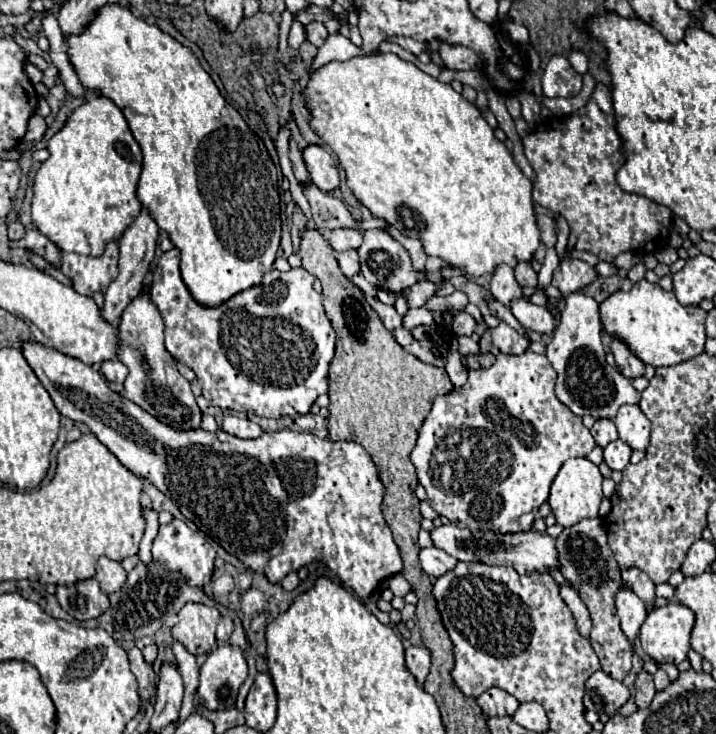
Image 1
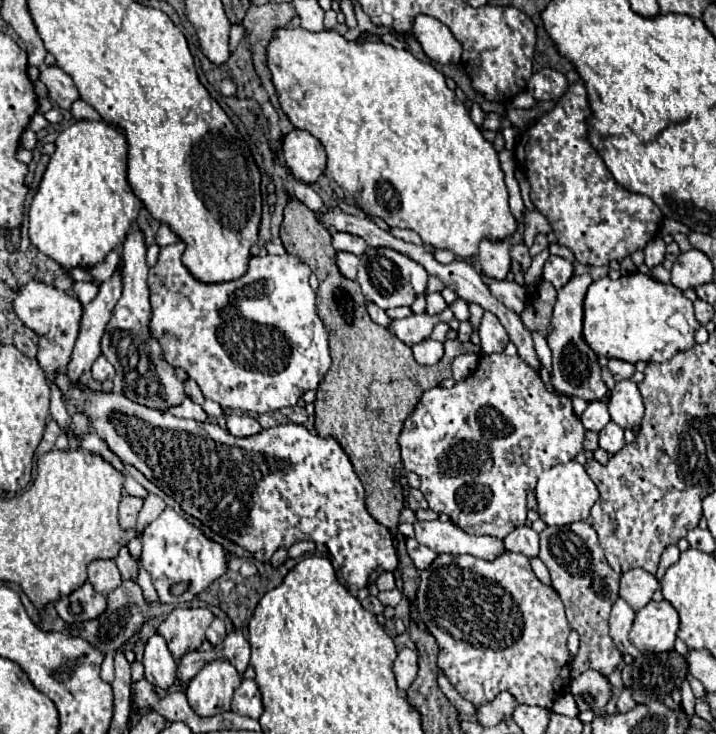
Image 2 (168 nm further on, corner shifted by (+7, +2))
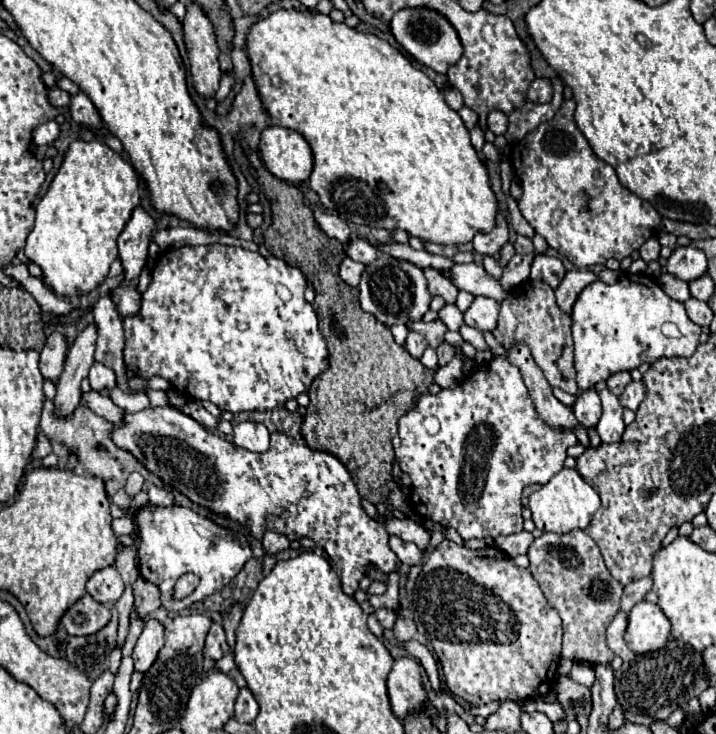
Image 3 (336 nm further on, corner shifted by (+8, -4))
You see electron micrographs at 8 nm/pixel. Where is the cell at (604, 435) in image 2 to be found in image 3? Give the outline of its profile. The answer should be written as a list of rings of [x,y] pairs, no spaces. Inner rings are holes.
[[[608,388],[600,390],[600,398],[602,398],[604,412],[602,412],[602,418],[596,426],[596,430],[604,444],[616,444],[616,442],[620,442],[620,438],[626,430],[626,426],[622,422],[622,406]]]

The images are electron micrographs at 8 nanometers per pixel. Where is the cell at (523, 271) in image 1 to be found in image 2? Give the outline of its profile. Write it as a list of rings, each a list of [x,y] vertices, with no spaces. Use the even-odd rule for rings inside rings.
[[[521,242],[521,244],[517,244],[517,246],[511,246],[511,258],[513,258],[515,262],[519,262],[523,270],[527,270],[527,268],[529,268],[529,264],[531,264],[529,248],[527,248],[523,242]]]

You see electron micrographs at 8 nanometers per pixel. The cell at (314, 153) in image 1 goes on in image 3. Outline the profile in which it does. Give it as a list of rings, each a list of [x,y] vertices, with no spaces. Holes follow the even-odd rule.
[[[270,126],[262,132],[260,154],[266,168],[280,180],[300,184],[312,172],[312,148],[294,130]]]

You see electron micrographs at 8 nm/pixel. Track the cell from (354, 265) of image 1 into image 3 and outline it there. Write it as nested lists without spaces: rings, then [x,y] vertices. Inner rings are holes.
[[[344,258],[342,264],[340,264],[340,276],[346,284],[350,286],[356,286],[360,282],[360,274],[364,272],[364,264],[360,262],[354,262],[350,258]]]

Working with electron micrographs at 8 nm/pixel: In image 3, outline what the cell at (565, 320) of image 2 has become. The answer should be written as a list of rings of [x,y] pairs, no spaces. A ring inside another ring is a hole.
[[[572,270],[566,274],[566,278],[562,280],[562,284],[556,288],[556,300],[562,312],[570,314],[574,308],[576,298],[580,296],[580,292],[592,284],[598,276],[592,274],[590,270]]]

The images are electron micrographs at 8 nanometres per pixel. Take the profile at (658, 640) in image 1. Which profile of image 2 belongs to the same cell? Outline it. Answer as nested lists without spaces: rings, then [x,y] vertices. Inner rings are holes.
[[[649,602],[635,614],[629,640],[641,652],[673,650],[679,630],[679,614],[669,602]]]

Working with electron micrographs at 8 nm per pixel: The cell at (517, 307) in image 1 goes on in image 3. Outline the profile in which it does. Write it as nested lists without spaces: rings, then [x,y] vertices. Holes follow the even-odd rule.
[[[476,262],[454,264],[452,284],[474,296],[488,296],[496,302],[502,302],[504,296],[508,296],[508,292],[504,292],[504,288],[500,288],[500,282],[494,280],[492,276],[488,276],[486,270]]]

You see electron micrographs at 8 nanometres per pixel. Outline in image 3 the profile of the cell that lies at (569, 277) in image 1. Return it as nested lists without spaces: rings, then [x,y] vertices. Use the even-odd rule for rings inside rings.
[[[536,254],[532,262],[532,274],[530,274],[532,280],[542,280],[552,288],[556,288],[564,276],[566,276],[566,268],[560,258],[554,258],[548,254],[542,254],[542,256]]]

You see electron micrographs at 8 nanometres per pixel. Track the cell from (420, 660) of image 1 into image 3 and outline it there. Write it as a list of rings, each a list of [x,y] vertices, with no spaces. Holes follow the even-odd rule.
[[[404,656],[398,658],[388,674],[388,696],[392,710],[398,718],[404,718],[412,710],[420,710],[428,700],[420,680],[418,660]]]

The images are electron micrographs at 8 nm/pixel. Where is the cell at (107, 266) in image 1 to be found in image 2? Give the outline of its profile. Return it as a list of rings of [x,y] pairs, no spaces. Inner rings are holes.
[[[115,250],[109,252],[107,258],[105,258],[105,262],[101,262],[101,264],[97,264],[97,266],[91,268],[93,278],[95,278],[97,282],[105,282],[105,280],[109,280],[109,278],[115,274],[115,270],[117,270],[119,260],[121,260],[121,258],[119,258],[119,254],[117,254]]]

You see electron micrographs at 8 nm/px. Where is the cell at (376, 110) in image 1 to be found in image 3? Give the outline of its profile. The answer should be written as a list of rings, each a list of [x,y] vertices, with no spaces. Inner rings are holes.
[[[278,10],[270,16],[256,22],[248,34],[248,56],[254,72],[254,80],[258,86],[260,100],[270,114],[270,118],[284,128],[300,132],[314,152],[314,170],[308,178],[310,188],[320,196],[320,202],[326,210],[338,212],[342,218],[354,222],[354,224],[366,224],[372,228],[386,228],[386,230],[406,230],[410,236],[420,238],[422,242],[434,242],[444,246],[460,246],[472,242],[476,232],[490,232],[496,226],[496,214],[498,214],[498,198],[490,184],[490,174],[486,162],[478,156],[470,142],[470,132],[466,130],[462,118],[456,110],[452,110],[444,94],[438,90],[438,86],[418,68],[410,64],[408,58],[394,46],[390,46],[386,40],[374,36],[374,34],[362,34],[354,28],[348,28],[346,24],[334,24],[324,14],[310,14],[302,10]]]

